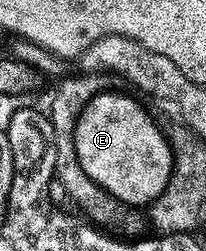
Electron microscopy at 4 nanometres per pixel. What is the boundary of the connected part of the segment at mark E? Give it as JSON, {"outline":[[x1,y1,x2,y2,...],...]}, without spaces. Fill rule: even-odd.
{"outline":[[109,91,99,93,94,99,86,103,78,123,74,127,74,147,78,155,78,163,82,171,94,183,98,183,110,195,118,200,125,201,133,207,148,207,153,201,162,195,166,183,172,174,172,148,168,146,168,140,164,138,164,130,159,124,152,122,152,117,132,97,124,93]]}

